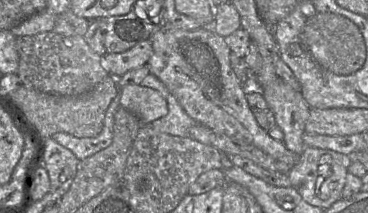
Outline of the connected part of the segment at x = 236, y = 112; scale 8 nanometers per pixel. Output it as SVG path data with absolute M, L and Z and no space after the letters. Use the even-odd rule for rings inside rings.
M165 24L149 40L153 47L153 54L147 64L150 74L166 86L197 124L214 133L242 139L277 161L293 166L297 164L300 156L289 151L283 142L273 139L258 124L247 102L248 90L240 83L231 67L231 50L224 37L212 27L189 31Z

